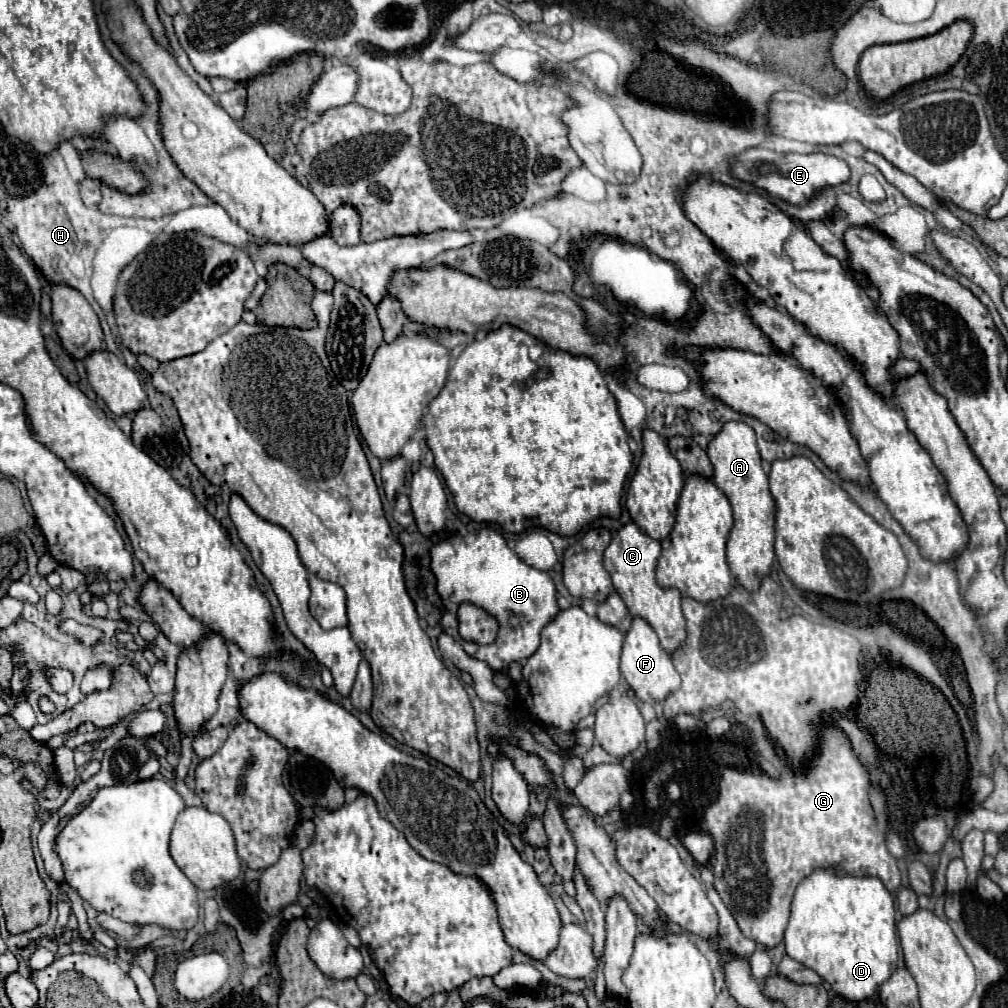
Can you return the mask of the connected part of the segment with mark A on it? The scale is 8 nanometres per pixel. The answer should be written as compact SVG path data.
M727 421L711 439L707 455L713 463L713 483L727 495L733 507L733 529L727 539L727 563L745 589L757 589L761 577L769 575L775 559L775 503L769 493L769 477L761 467L755 431L743 421Z

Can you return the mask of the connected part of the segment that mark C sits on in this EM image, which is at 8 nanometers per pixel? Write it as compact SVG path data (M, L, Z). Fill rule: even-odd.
M635 523L623 525L615 535L611 545L605 549L605 569L611 573L615 591L621 595L625 605L629 605L631 615L643 617L659 635L661 647L673 653L685 639L685 619L681 613L681 593L677 589L663 589L655 581L655 565L661 553L661 543L643 533Z

